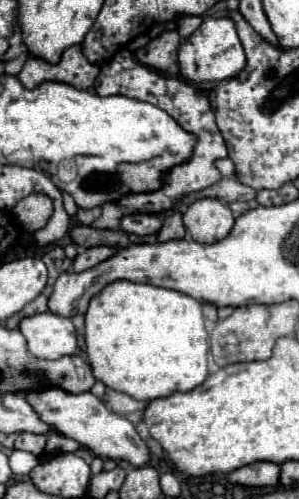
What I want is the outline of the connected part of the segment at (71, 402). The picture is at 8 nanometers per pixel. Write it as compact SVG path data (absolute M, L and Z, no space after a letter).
M46 389L42 393L36 393L36 391L26 393L26 399L34 407L34 411L42 417L42 421L54 425L58 433L70 439L76 439L82 447L90 449L94 455L102 459L128 461L132 467L144 467L150 463L148 445L142 441L134 425L126 417L108 411L106 405L98 397L94 397L90 391L72 395L62 389Z

